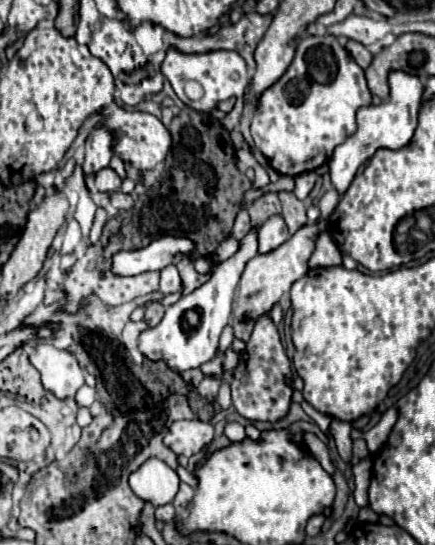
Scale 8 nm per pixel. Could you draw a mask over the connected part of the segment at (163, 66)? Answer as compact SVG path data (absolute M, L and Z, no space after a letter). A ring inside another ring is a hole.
M170 47L166 51L164 61L160 63L160 71L162 75L170 81L172 89L176 91L176 95L180 97L182 103L186 103L188 107L202 111L202 113L210 113L220 101L226 101L228 97L242 97L246 85L248 85L248 69L246 69L246 61L236 53L236 51L210 51L210 53L178 53L178 49ZM188 81L196 81L202 85L202 97L198 101L192 101L186 97L184 93L184 85Z

